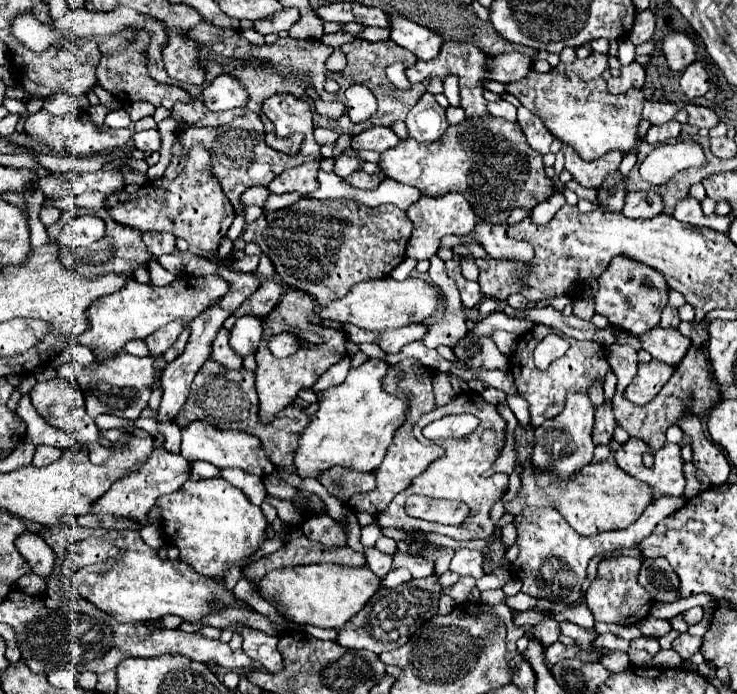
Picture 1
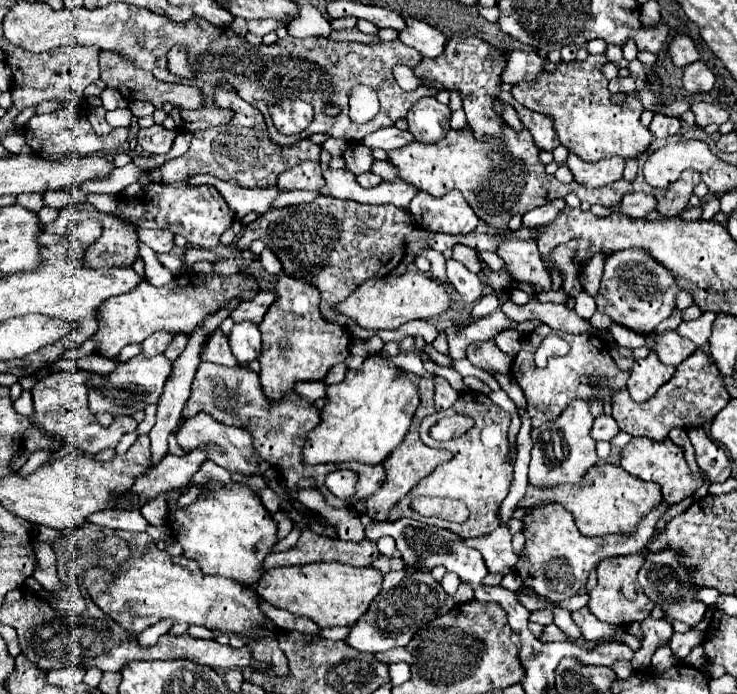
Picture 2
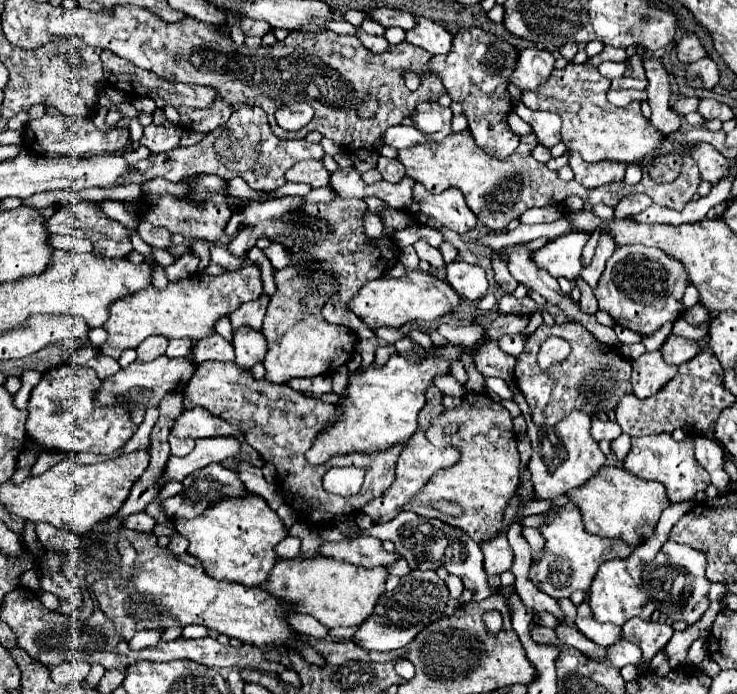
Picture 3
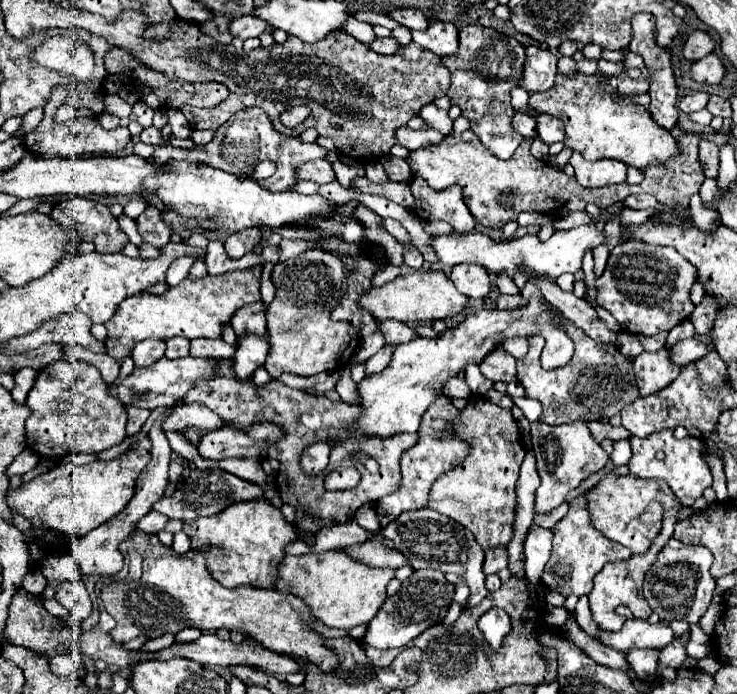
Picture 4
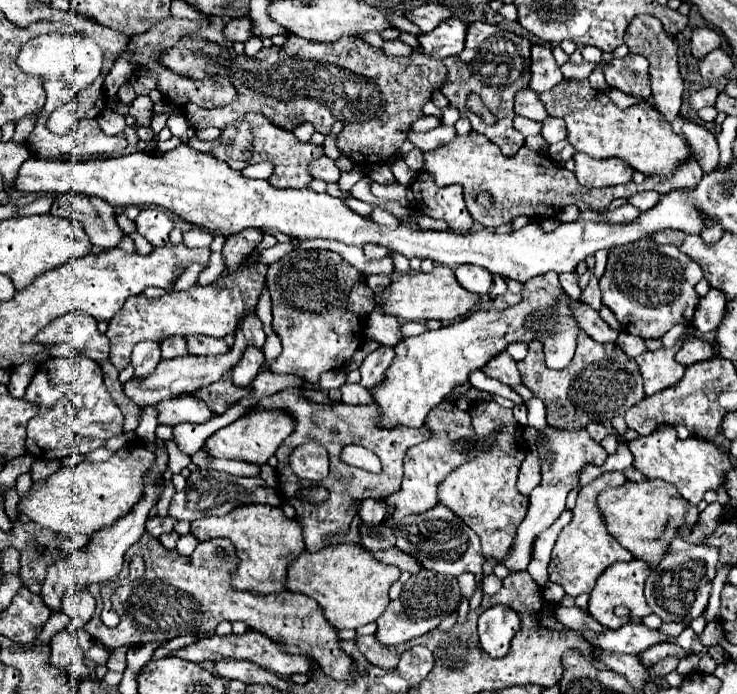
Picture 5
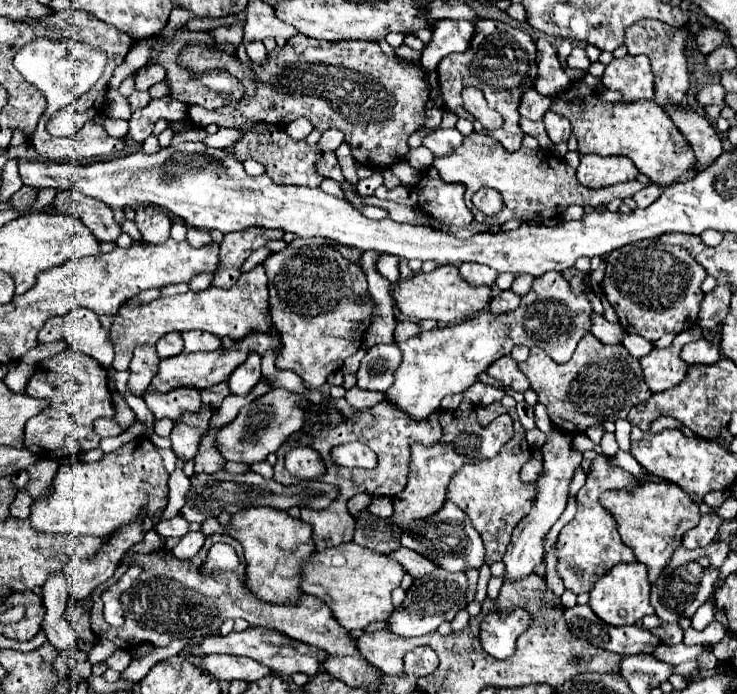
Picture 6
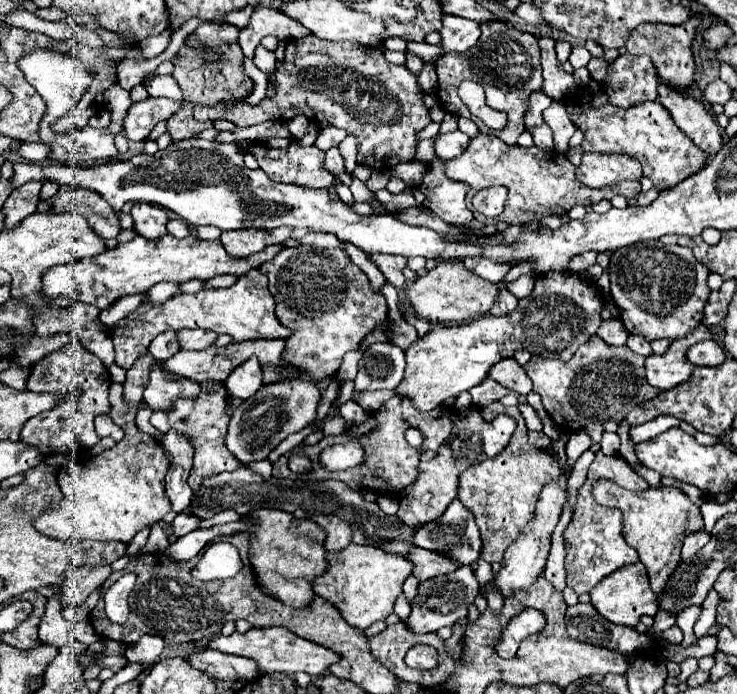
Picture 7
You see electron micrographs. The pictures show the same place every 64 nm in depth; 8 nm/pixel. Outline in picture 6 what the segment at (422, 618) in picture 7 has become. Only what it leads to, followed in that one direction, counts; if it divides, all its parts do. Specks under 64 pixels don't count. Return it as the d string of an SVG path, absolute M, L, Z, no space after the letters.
M432 572L432 576L424 576L424 580L414 580L412 588L406 592L406 600L400 610L394 610L388 618L388 628L398 636L424 636L434 632L442 622L452 622L452 618L466 608L468 578L466 572Z

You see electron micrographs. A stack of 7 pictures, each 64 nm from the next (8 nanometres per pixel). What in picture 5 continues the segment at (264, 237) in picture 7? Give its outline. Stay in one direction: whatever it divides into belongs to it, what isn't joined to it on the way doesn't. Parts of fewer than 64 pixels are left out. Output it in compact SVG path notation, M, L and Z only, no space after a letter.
M249 228L226 238L226 244L222 248L226 270L222 272L222 278L228 278L238 268L242 268L244 260L255 251L257 244L262 241L263 236L264 232L260 229Z

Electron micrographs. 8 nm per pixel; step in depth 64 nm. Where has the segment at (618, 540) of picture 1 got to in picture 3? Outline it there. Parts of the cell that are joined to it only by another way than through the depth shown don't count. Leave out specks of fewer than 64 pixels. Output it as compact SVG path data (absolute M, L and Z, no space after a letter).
M570 502L562 506L560 512L540 528L540 532L546 538L546 548L540 562L532 564L530 580L552 598L568 598L576 590L588 592L600 564L614 558L628 558L632 552L632 548L628 548L628 544L624 544L622 540L608 540L586 532L582 526L580 508Z

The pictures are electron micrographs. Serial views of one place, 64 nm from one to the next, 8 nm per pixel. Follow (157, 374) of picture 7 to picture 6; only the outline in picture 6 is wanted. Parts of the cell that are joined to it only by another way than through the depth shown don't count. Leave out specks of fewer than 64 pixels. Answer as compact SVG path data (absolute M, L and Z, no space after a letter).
M174 388L168 392L146 392L144 400L148 404L148 408L152 410L152 414L156 418L170 418L176 420L176 416L180 416L180 412L196 412L196 408L200 408L202 400L200 400L200 390L198 388Z

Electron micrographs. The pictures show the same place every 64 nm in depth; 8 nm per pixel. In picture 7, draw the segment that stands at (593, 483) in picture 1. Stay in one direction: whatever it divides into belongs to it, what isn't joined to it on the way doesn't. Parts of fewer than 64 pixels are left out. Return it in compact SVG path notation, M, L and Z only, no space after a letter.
M608 478L596 480L592 494L598 504L602 504L606 508L622 510L622 514L624 514L622 534L624 534L626 542L632 548L636 548L640 562L648 570L652 592L660 600L660 596L666 592L664 588L666 588L672 572L676 572L676 568L680 564L680 558L682 558L680 550L682 550L684 538L704 528L700 508L696 504L692 504L690 498L678 488L648 488L644 492L630 492Z

